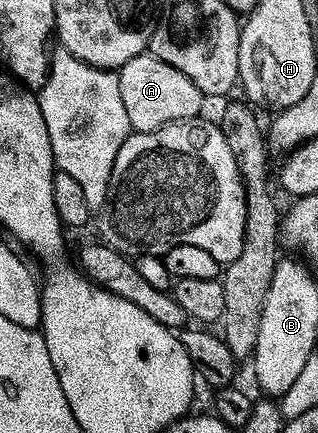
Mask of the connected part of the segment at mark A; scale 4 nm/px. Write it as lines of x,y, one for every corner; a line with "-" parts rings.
149,53
132,57
132,61
117,68
116,74
120,85
120,101
124,101
124,113
128,113
128,121
134,131
155,131
169,123
178,123
182,119
193,120
197,116
194,114
201,109
204,102
202,91
196,89
196,85
192,85
192,81
188,81
188,77
180,73
180,69
172,69
168,61
160,61
160,57

